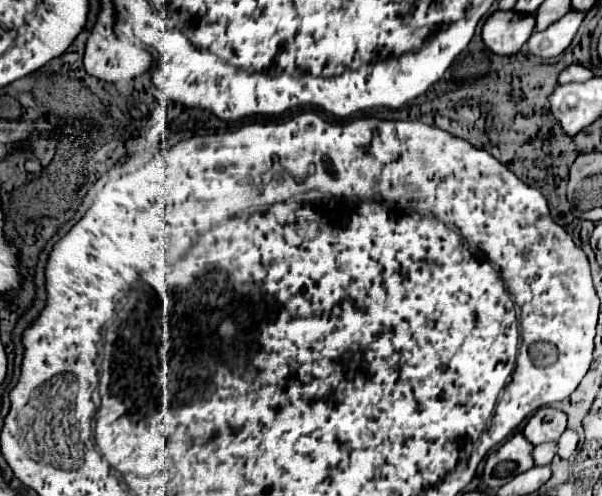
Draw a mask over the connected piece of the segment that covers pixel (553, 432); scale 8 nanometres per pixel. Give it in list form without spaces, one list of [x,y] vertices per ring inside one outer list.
[[[554,407],[538,409],[524,427],[524,437],[536,447],[542,443],[558,441],[566,429],[566,415]]]

